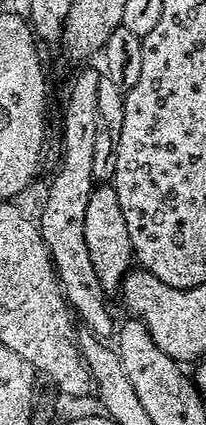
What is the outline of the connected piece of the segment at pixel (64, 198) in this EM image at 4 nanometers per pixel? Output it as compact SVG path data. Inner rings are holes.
M87 67L75 75L71 88L67 91L67 104L63 107L63 156L59 159L59 168L47 187L47 196L43 199L43 212L37 215L39 232L47 243L51 262L55 264L55 274L63 287L63 295L73 308L78 320L86 330L100 337L114 332L116 320L111 320L111 311L107 308L108 293L103 291L93 264L89 261L88 246L85 245L85 209L89 197L97 186L93 175L93 149L96 136L97 89L101 78L93 68Z

